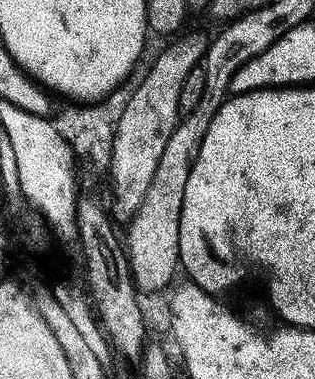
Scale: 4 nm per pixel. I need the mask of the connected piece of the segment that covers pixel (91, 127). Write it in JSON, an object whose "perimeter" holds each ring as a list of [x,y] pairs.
{"perimeter":[[[154,45],[147,46],[144,54],[141,55],[140,61],[137,62],[133,69],[133,73],[129,76],[122,87],[118,88],[113,95],[107,100],[103,100],[99,104],[89,107],[78,107],[68,113],[59,112],[51,118],[53,129],[56,133],[63,137],[64,141],[68,141],[69,145],[75,151],[79,158],[86,158],[87,161],[96,169],[109,170],[112,166],[113,159],[113,143],[117,135],[117,127],[123,118],[132,97],[141,86],[146,83],[150,72],[159,58],[161,48]]]}

